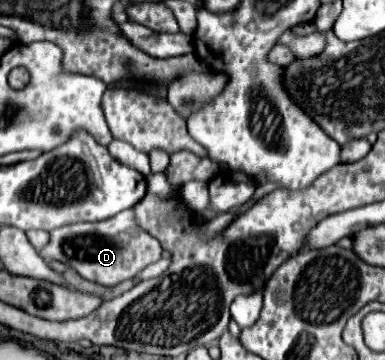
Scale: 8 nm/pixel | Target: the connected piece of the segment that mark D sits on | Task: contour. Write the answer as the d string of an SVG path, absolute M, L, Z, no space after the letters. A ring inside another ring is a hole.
M126 209L112 219L74 223L50 231L50 245L40 255L74 267L88 281L100 285L118 285L126 279L134 279L150 263L156 263L162 257L162 245L138 225L134 209Z

